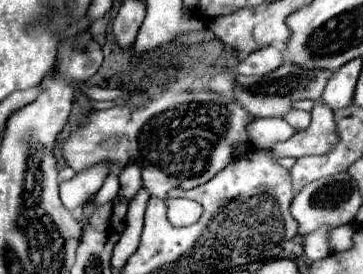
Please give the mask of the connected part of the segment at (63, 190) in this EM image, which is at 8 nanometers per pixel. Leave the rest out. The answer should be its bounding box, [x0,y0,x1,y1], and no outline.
[59,163,109,211]

